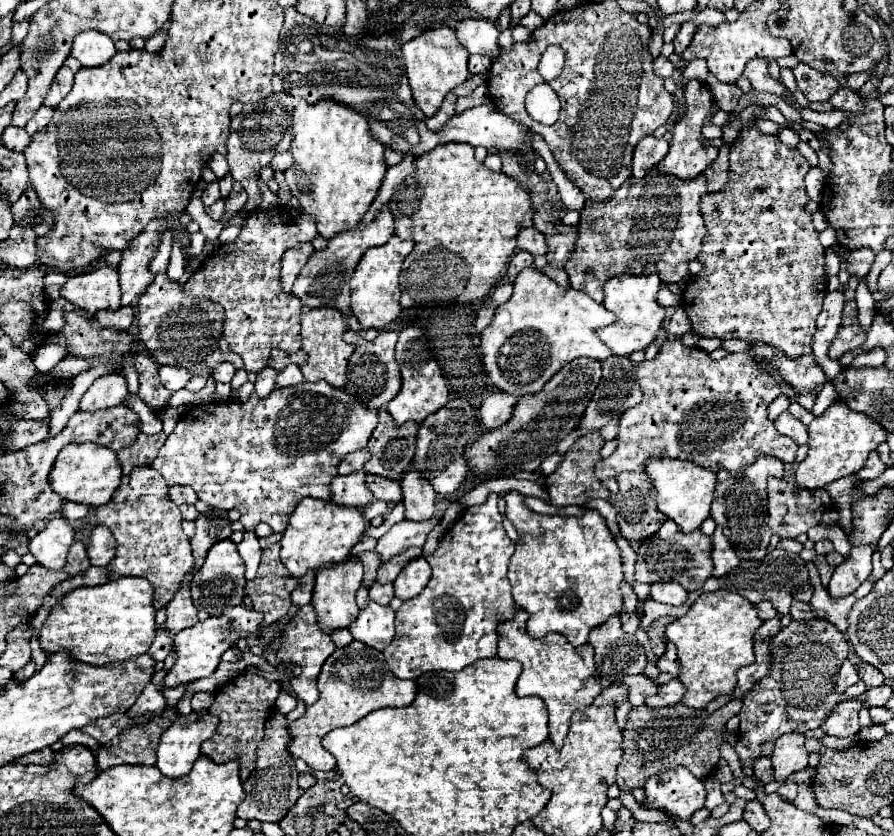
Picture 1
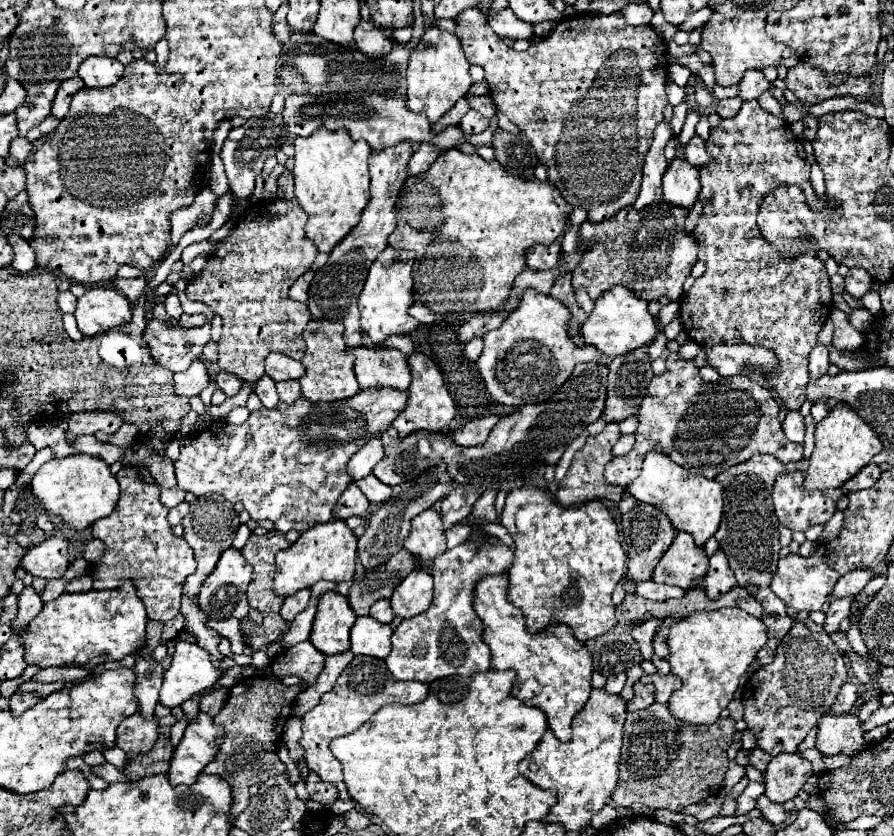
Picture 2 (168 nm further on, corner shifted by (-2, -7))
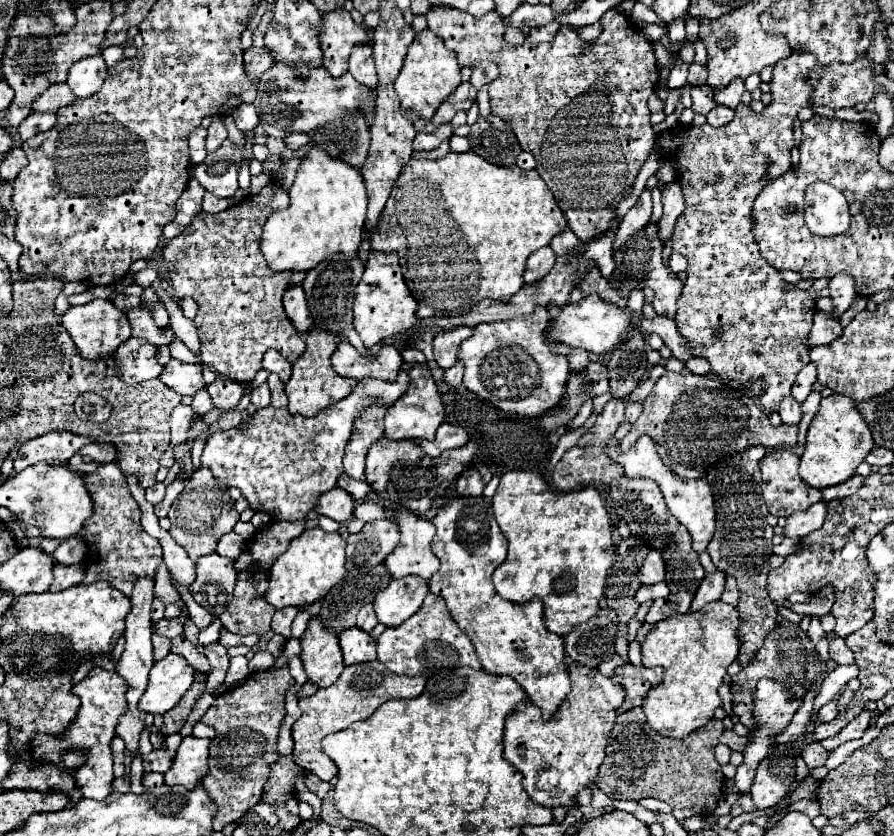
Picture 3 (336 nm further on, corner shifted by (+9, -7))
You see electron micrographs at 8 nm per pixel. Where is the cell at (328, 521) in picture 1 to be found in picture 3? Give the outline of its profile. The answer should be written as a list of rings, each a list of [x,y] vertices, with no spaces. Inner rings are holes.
[[[319,527],[307,529],[291,541],[289,549],[277,557],[269,571],[269,589],[265,601],[277,609],[305,607],[323,599],[333,585],[345,577],[345,541],[339,533],[327,533]]]

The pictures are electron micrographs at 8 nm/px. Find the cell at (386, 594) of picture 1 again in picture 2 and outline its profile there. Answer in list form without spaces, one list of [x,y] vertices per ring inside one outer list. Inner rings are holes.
[[[380,599],[370,607],[370,615],[382,623],[390,623],[394,619],[394,611],[390,607],[390,599]]]

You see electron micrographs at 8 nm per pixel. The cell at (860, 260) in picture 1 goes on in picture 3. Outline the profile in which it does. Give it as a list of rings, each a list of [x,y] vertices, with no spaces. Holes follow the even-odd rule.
[[[839,273],[837,277],[829,281],[829,291],[831,291],[831,301],[833,301],[833,315],[841,317],[857,295],[853,277],[849,277],[847,273]]]

